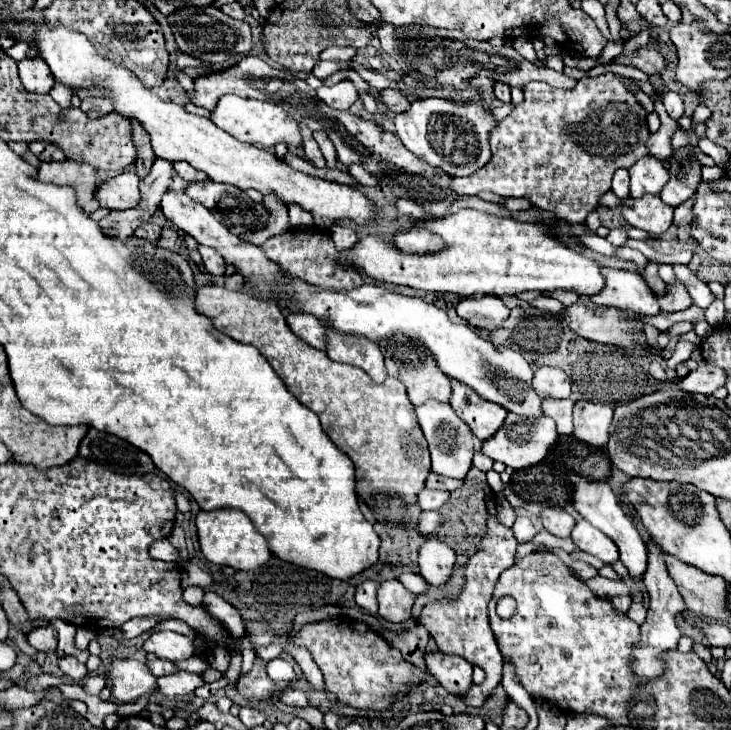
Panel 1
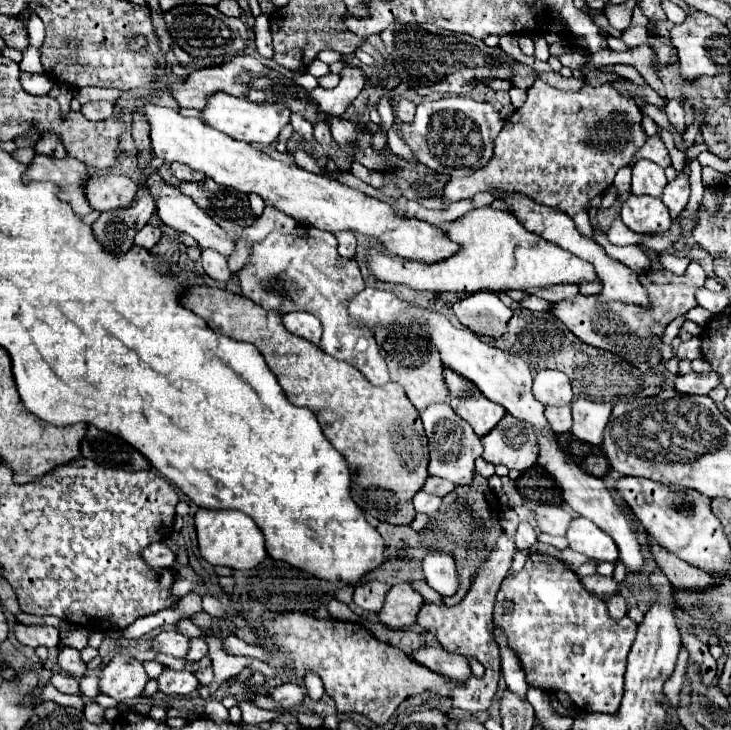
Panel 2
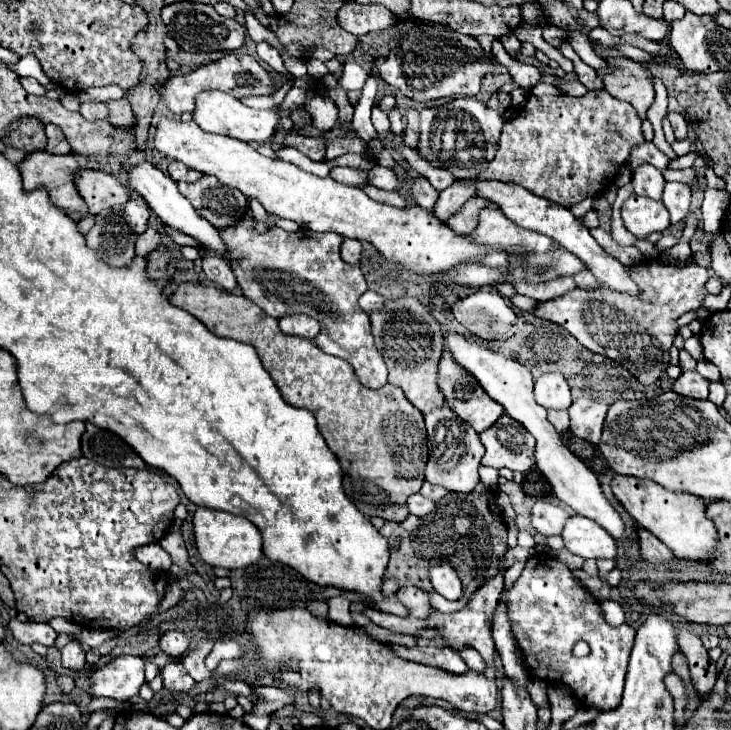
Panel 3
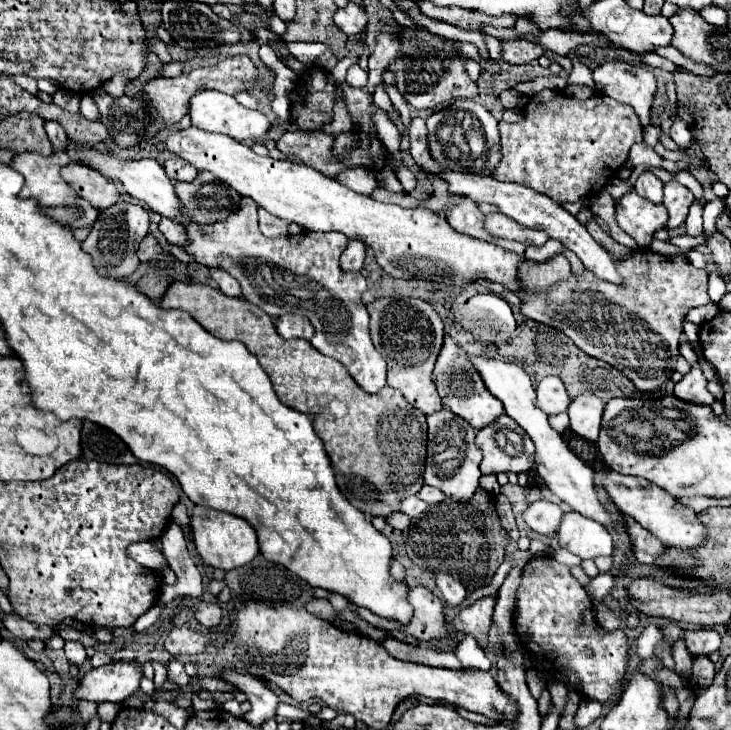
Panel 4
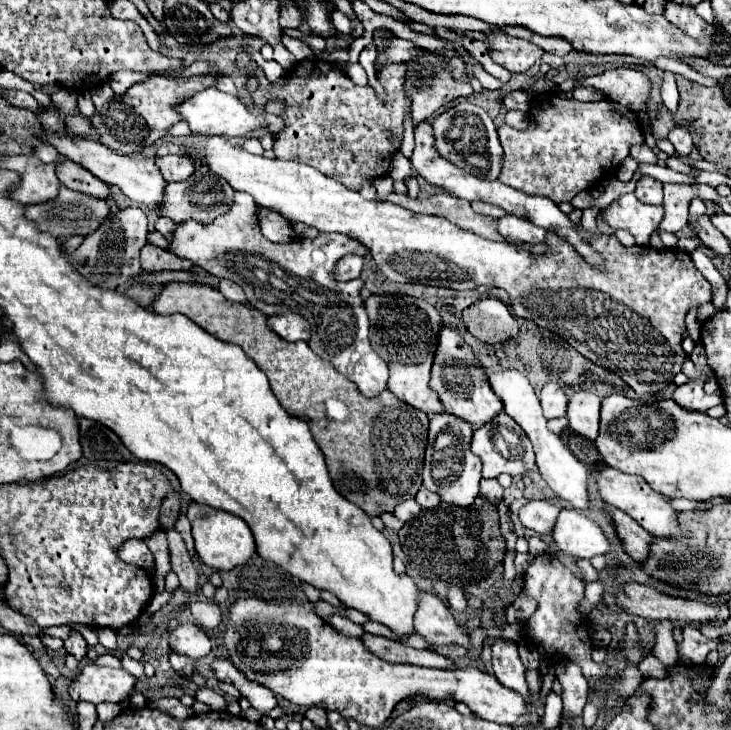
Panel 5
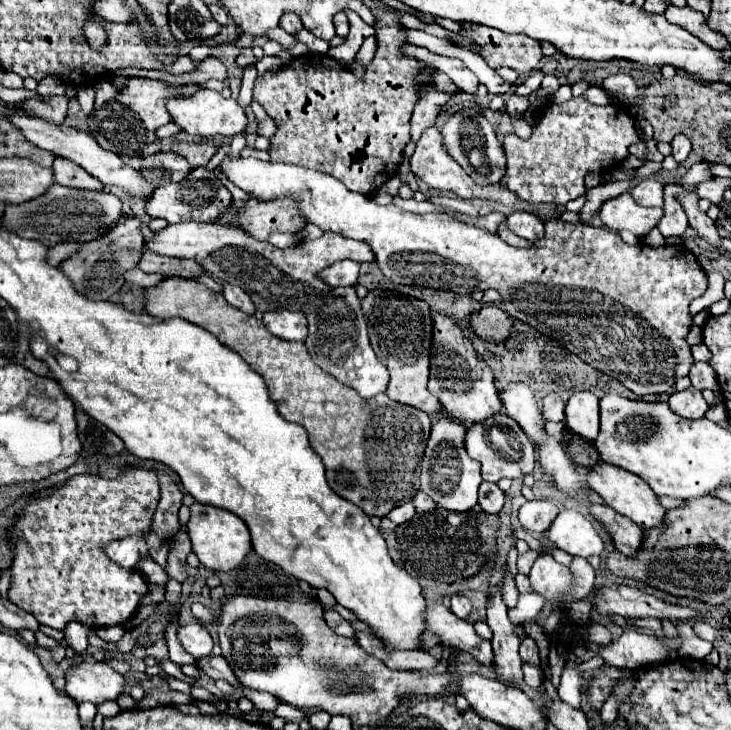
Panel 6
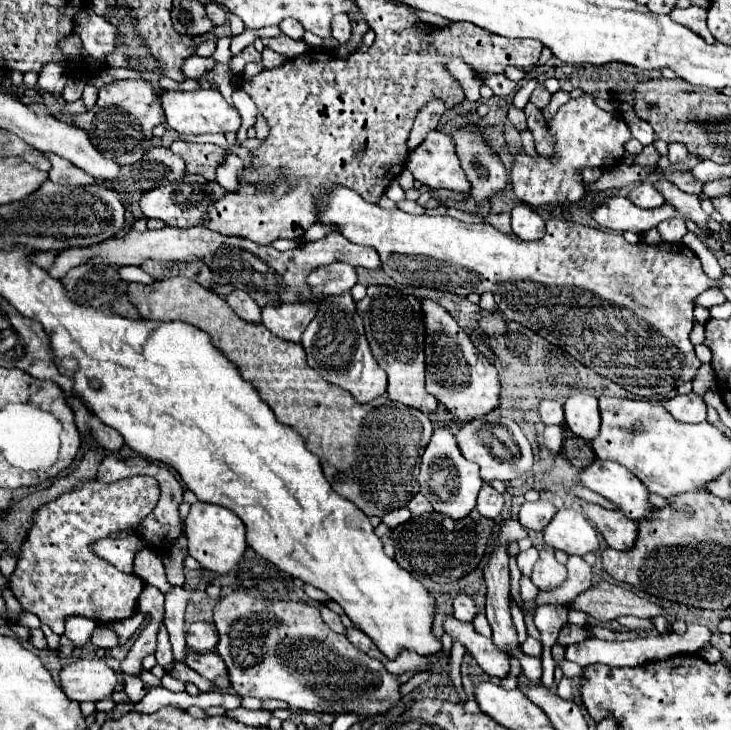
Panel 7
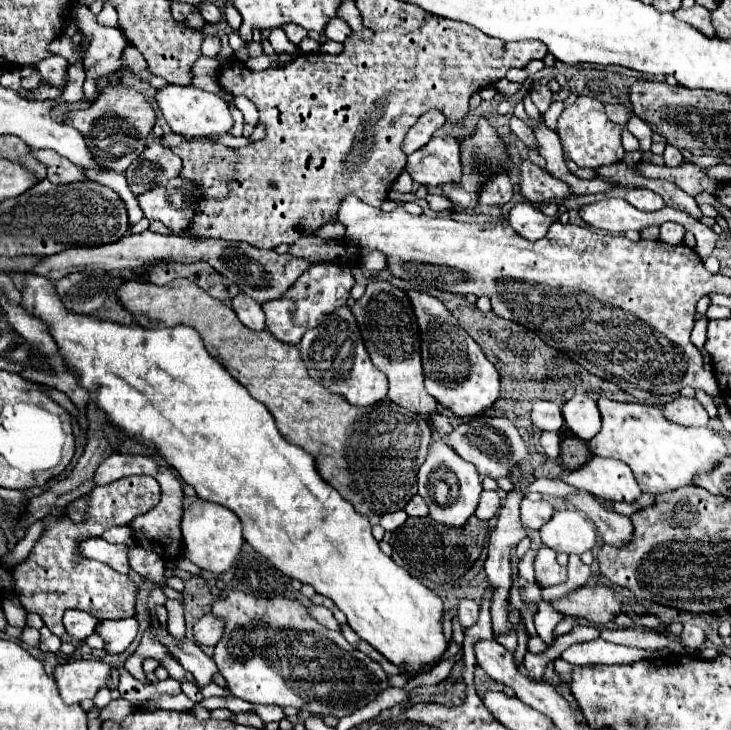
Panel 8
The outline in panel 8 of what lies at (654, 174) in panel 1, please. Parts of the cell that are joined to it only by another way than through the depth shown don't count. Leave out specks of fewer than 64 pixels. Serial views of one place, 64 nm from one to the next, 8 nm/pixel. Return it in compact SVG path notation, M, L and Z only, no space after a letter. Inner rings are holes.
M644 188L628 190L626 200L628 200L632 206L636 206L636 208L640 208L640 210L644 210L644 212L654 212L654 210L660 210L660 208L664 206L664 200L662 200L656 192L644 190Z

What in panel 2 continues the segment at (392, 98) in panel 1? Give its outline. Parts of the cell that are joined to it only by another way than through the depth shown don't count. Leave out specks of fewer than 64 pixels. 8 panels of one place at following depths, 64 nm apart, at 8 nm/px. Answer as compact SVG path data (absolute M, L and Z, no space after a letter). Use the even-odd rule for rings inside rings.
M400 98L396 102L392 102L394 110L396 110L396 118L398 120L406 120L406 122L412 122L414 120L414 110L416 110L416 104L408 98Z

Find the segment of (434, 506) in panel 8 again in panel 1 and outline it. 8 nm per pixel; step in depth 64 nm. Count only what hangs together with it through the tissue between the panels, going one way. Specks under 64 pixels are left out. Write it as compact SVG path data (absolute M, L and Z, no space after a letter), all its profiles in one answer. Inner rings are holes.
M428 400L426 404L416 408L418 424L428 440L432 454L432 472L448 476L448 478L464 478L472 466L474 450L482 448L482 442L470 432L470 428L454 414L450 404L442 404L436 400Z

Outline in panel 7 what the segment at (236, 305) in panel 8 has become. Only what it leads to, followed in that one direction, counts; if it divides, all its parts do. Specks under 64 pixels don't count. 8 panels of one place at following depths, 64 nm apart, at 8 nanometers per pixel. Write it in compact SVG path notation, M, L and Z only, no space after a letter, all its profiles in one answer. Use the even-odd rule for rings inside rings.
M234 288L234 290L228 294L226 302L234 308L236 314L240 314L240 318L244 318L244 320L248 320L248 322L260 322L260 312L262 312L262 310L258 308L258 304L256 304L244 290Z

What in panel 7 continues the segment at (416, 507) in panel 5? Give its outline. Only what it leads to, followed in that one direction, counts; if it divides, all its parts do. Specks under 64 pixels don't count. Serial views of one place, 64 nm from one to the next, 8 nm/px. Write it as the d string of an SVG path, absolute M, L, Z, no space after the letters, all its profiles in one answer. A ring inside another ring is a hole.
M398 508L398 510L392 510L392 512L388 512L386 516L382 516L382 522L388 524L390 528L396 528L396 526L400 526L402 522L406 522L410 516L412 516L412 514L410 514L408 508Z

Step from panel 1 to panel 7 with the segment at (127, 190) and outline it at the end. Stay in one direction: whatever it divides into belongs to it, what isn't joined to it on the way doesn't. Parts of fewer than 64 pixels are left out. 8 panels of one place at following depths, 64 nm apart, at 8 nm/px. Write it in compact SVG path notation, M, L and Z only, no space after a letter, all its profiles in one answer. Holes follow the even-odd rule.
M46 154L52 162L50 168L50 180L62 186L90 186L92 182L98 182L96 178L92 178L90 174L86 174L84 170L80 170L78 166L74 166L72 162L56 156L56 154Z

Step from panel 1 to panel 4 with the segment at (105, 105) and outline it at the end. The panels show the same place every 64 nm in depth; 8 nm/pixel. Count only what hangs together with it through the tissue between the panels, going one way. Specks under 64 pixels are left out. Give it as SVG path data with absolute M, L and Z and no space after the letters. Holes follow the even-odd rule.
M84 94L81 98L79 113L88 120L98 120L100 118L100 110L98 110L96 102L92 100L92 96L88 96L88 94Z

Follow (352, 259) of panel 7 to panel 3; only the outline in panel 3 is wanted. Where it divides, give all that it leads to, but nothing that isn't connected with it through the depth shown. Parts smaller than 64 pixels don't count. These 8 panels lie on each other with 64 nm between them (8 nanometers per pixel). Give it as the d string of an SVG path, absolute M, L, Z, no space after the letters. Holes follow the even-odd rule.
M248 214L238 226L222 230L222 238L228 246L228 254L204 250L222 258L236 258L234 276L242 288L242 294L258 304L268 316L282 318L286 314L308 314L322 326L316 336L316 346L330 354L344 358L354 368L358 380L368 388L382 388L388 378L388 370L382 354L374 346L370 332L370 318L358 308L360 294L366 292L366 280L360 266L346 264L340 258L342 236L336 232L284 232L270 228L266 234L254 232L254 218Z

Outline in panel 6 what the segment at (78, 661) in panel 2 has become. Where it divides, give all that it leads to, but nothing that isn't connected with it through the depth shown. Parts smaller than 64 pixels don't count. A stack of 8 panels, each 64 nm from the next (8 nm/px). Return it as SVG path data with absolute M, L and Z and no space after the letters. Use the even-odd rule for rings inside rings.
M70 622L64 628L64 634L66 634L64 640L76 654L82 654L88 648L88 630L90 630L90 626L80 624L80 622Z

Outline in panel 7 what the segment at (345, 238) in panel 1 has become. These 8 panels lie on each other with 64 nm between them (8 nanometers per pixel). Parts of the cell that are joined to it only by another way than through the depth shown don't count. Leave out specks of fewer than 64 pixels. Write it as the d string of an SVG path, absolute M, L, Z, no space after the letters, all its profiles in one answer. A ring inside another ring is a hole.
M334 262L334 264L328 264L328 266L316 268L308 276L308 284L312 286L312 290L316 290L316 298L318 298L318 294L322 294L322 296L342 294L344 290L350 290L356 284L356 268L352 264L346 264L346 262Z

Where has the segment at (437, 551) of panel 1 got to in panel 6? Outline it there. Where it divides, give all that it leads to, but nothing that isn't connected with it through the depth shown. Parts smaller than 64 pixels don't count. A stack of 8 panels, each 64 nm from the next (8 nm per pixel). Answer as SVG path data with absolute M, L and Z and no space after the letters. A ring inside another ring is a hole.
M462 594L452 596L452 612L458 618L466 618L470 614L470 610L472 610L472 604L470 604L470 600L466 596L462 596Z

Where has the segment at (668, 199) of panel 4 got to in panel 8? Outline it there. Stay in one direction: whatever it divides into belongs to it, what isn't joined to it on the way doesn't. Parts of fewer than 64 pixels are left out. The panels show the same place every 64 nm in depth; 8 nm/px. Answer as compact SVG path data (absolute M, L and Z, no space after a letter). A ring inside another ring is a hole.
M664 222L660 226L660 240L666 244L680 244L684 240L686 230L676 222Z

